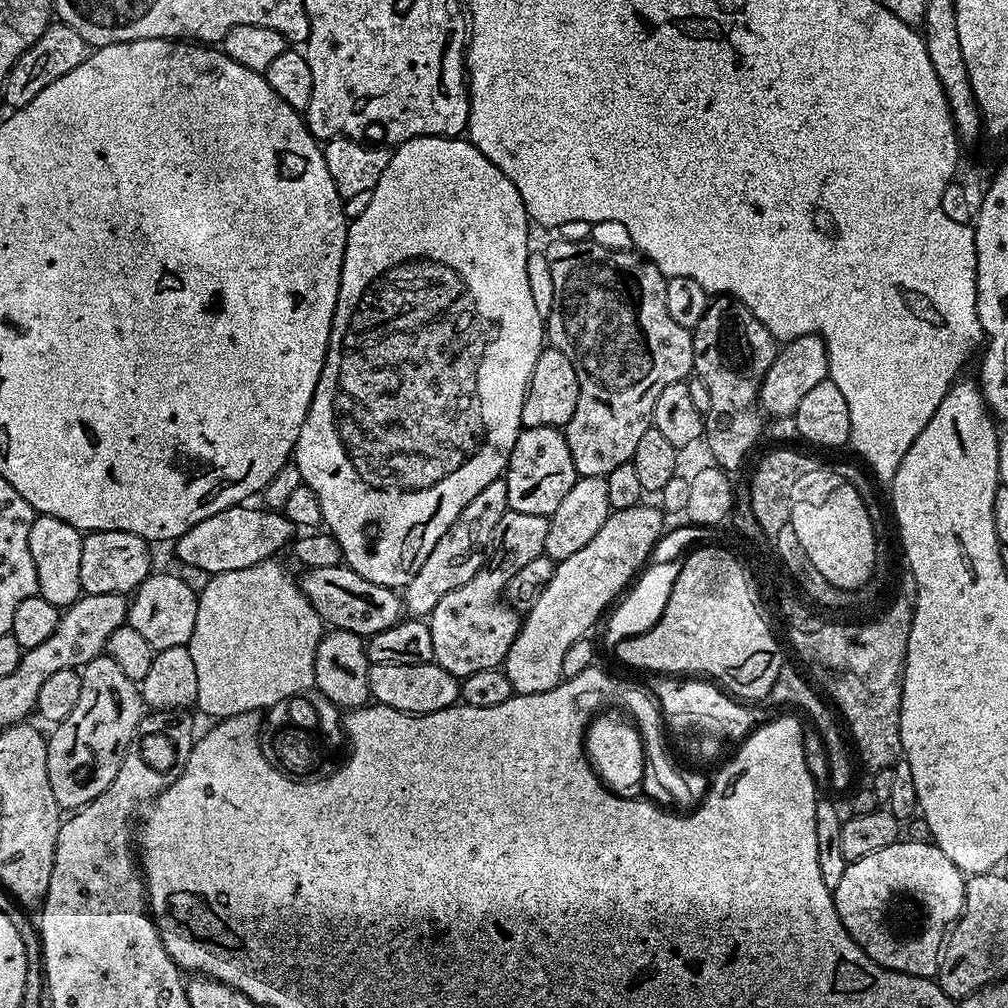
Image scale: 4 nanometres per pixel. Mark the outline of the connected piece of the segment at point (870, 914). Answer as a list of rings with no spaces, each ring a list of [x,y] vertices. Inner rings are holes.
[[[904,838],[886,850],[874,850],[866,858],[845,863],[834,899],[842,926],[874,963],[932,978],[938,972],[946,933],[964,912],[966,876],[938,845],[924,840]]]

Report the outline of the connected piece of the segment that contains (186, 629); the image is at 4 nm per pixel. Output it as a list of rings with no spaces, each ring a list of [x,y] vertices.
[[[157,571],[148,575],[131,593],[127,623],[132,625],[154,650],[170,646],[185,646],[194,634],[194,622],[198,614],[197,589],[191,588],[179,574]]]

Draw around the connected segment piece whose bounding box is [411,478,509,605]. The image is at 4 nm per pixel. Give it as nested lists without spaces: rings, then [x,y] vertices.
[[[501,478],[490,482],[490,486],[485,486],[479,494],[470,498],[470,502],[466,502],[466,506],[458,514],[458,518],[454,518],[446,534],[442,534],[442,538],[434,542],[430,558],[422,562],[422,570],[418,570],[418,574],[412,579],[411,587],[424,592],[427,603],[433,605],[446,594],[450,594],[450,590],[470,582],[470,578],[474,578],[474,574],[478,574],[478,570],[488,561],[490,549],[493,547],[492,535],[506,511],[509,511],[508,491],[506,479]]]

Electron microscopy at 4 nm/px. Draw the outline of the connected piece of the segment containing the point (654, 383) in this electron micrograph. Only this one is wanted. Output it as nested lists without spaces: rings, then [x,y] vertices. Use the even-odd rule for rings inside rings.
[[[556,240],[549,248],[543,249],[544,257],[550,262],[550,274],[554,278],[554,306],[546,318],[546,340],[551,347],[562,350],[562,354],[566,354],[566,358],[570,358],[570,362],[574,362],[574,370],[578,374],[578,386],[580,387],[578,406],[574,410],[570,422],[562,429],[566,442],[570,446],[570,458],[574,458],[577,477],[606,477],[610,474],[610,470],[629,463],[634,450],[638,450],[638,441],[642,439],[642,434],[646,434],[646,430],[653,427],[652,411],[658,402],[658,394],[662,394],[662,390],[666,390],[666,386],[679,380],[687,381],[693,375],[694,346],[692,345],[691,331],[678,326],[678,322],[674,322],[674,318],[670,318],[670,310],[666,310],[668,280],[662,274],[662,270],[658,270],[658,266],[654,266],[654,262],[649,260],[647,256],[636,250],[631,251],[615,252],[614,249],[607,248],[604,244],[595,244],[592,240]]]

